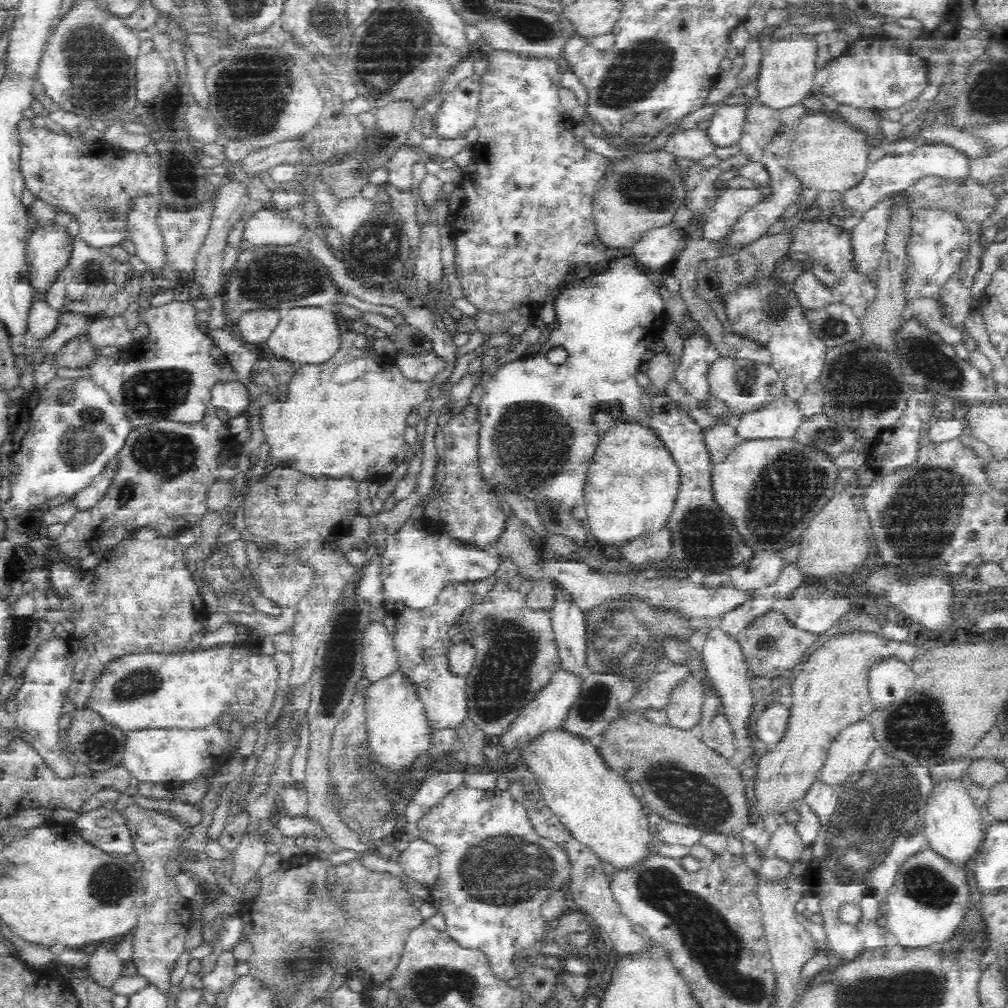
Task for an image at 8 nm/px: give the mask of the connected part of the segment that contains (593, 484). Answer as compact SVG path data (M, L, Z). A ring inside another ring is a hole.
M616 424L604 433L587 472L584 500L589 533L598 542L622 546L644 532L660 530L672 514L678 489L678 467L649 428Z

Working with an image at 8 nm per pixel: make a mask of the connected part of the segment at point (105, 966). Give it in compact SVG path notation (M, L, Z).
M101 945L90 955L87 969L100 988L111 989L120 978L122 965L113 950Z

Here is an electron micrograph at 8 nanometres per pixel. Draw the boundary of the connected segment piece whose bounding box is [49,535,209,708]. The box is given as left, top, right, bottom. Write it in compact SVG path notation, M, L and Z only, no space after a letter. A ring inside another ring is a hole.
M156 535L148 542L128 542L125 539L114 546L104 562L100 561L94 569L85 572L61 561L53 561L49 565L51 588L62 598L60 610L68 614L70 622L74 622L74 630L68 638L73 679L67 696L76 708L86 702L91 680L104 663L127 654L177 655L178 652L186 652L192 645L192 636L202 630L209 615L199 593L198 576L184 558L182 546L171 535Z

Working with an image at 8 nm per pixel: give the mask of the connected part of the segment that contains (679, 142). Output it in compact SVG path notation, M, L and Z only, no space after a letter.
M679 126L666 136L663 149L674 157L682 156L698 162L706 156L715 154L716 148L706 136L704 129L699 129L697 126L692 128Z

